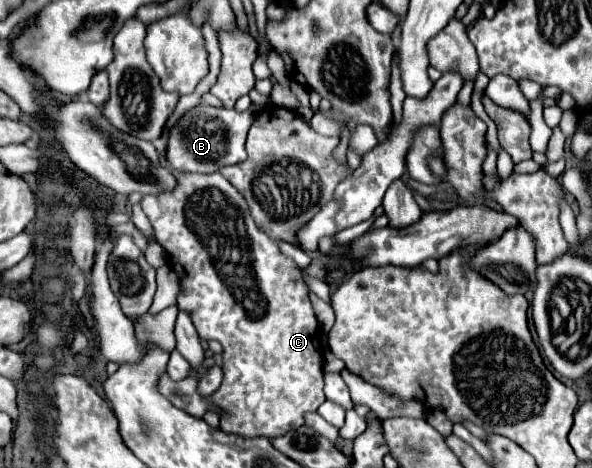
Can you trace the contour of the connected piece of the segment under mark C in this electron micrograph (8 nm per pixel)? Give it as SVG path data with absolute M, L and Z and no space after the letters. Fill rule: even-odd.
M171 169L173 177L175 177L175 187L171 191L163 191L157 193L153 197L143 197L141 199L141 207L145 211L145 215L149 217L153 229L155 229L155 237L159 241L159 245L167 251L167 259L171 263L171 267L177 271L179 275L179 267L183 267L181 275L179 275L179 283L181 283L181 293L179 293L179 309L189 311L189 315L193 317L193 323L197 327L197 333L201 339L217 339L223 345L223 381L219 385L217 391L213 391L211 395L203 395L205 401L217 405L217 409L221 411L221 429L227 433L237 433L243 437L255 437L255 435L265 435L265 437L281 437L297 427L303 425L303 415L309 411L317 411L317 407L321 405L321 399L325 399L323 393L323 345L319 339L319 325L309 301L309 289L301 279L301 271L295 267L295 263L287 257L281 255L277 241L273 241L271 237L267 237L265 233L261 233L261 229L257 229L255 221L251 219L249 207L245 203L245 197L221 175L221 173L187 173L187 171L175 171Z

